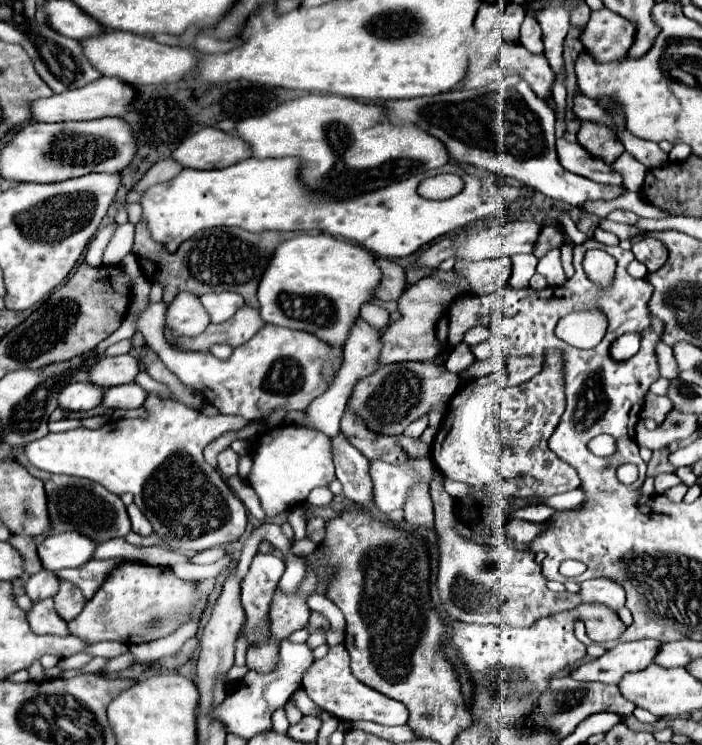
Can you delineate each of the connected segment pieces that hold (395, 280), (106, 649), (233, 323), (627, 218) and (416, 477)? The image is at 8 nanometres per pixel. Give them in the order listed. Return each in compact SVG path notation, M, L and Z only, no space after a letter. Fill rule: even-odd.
M377 258L377 264L379 264L381 272L383 272L383 280L381 280L375 296L377 296L379 300L385 300L385 302L389 302L389 300L399 300L399 296L401 296L401 294L405 292L405 288L407 288L405 270L403 270L399 264L395 264L395 262L387 260L387 258Z
M97 642L97 644L91 644L89 648L85 648L83 652L91 654L91 656L101 656L101 658L115 658L115 656L121 656L125 654L129 648L121 642Z
M243 306L227 322L209 324L203 334L193 338L181 336L175 346L181 350L209 350L213 344L229 344L235 348L239 344L245 344L251 336L255 336L263 324L265 322L261 320L255 308Z
M613 210L607 218L609 218L609 220L615 220L615 222L621 222L621 224L635 224L635 222L639 220L637 214L627 212L627 210Z
M417 458L409 460L407 464L387 464L381 460L371 462L371 478L373 478L377 508L383 514L403 508L409 490L419 482L429 484L433 472L435 466L431 458Z

